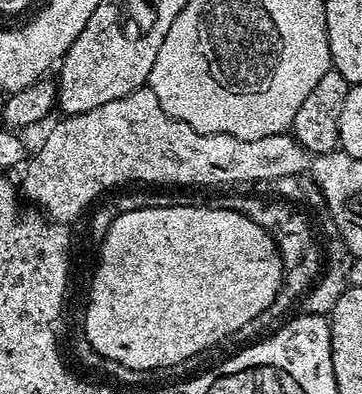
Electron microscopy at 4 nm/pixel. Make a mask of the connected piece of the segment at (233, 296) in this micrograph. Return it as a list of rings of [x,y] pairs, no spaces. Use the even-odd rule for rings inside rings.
[[[222,205],[134,209],[117,216],[101,240],[83,331],[97,354],[131,371],[175,367],[218,343],[220,346],[241,325],[249,325],[260,315],[285,282],[283,256],[275,238],[257,221]]]

